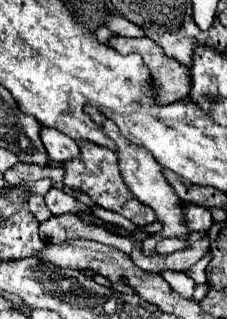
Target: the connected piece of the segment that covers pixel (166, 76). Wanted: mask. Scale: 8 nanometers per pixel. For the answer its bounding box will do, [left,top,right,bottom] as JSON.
[106,35,190,105]

